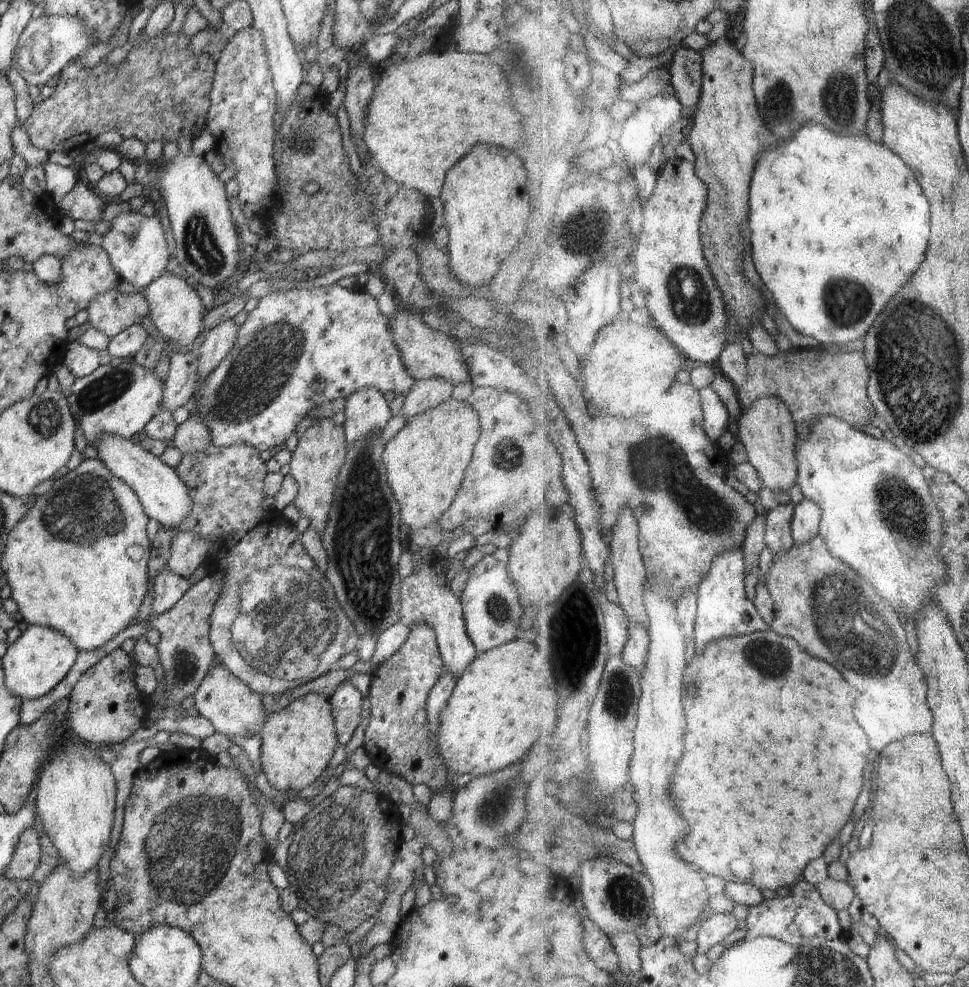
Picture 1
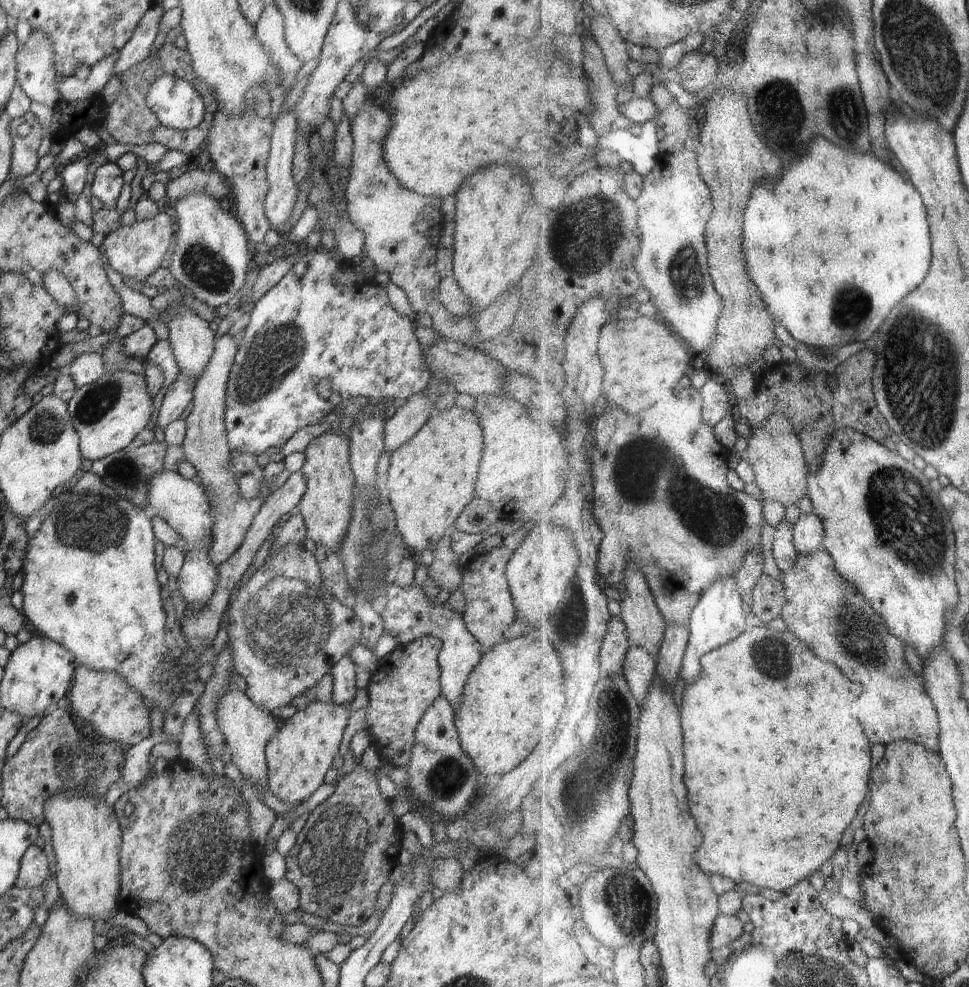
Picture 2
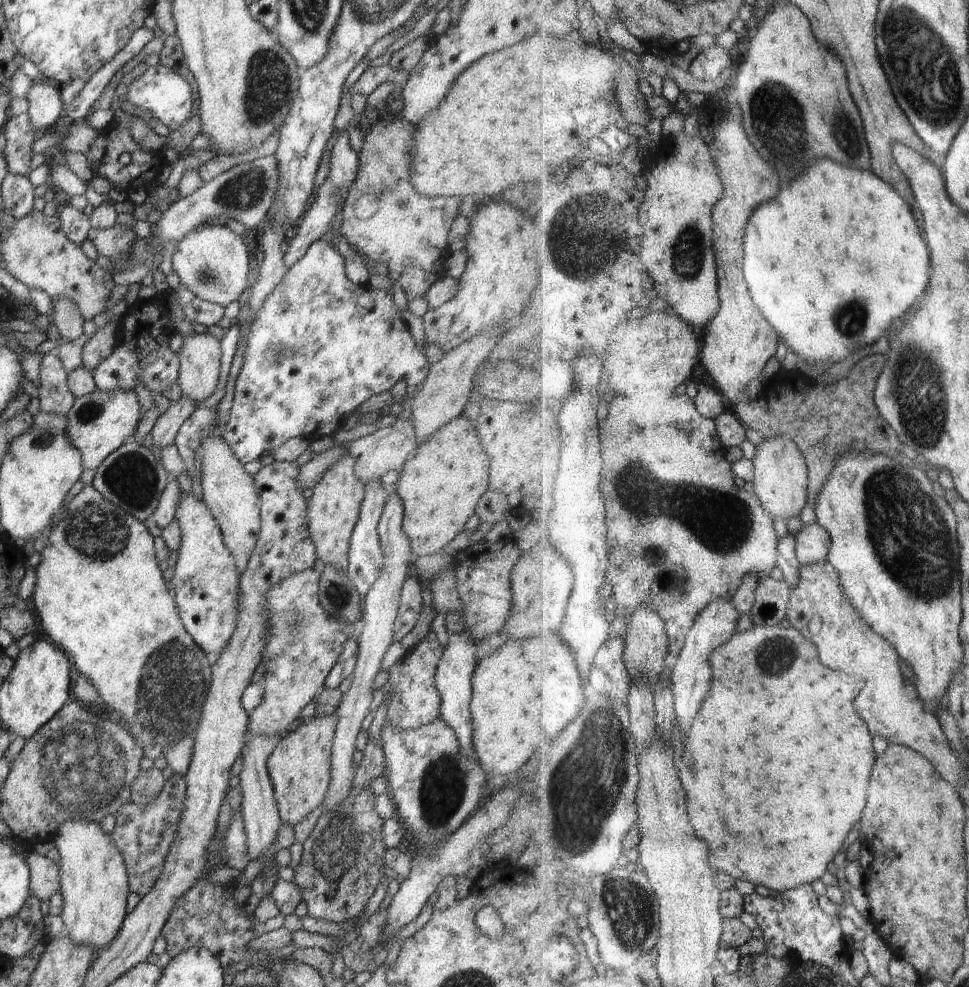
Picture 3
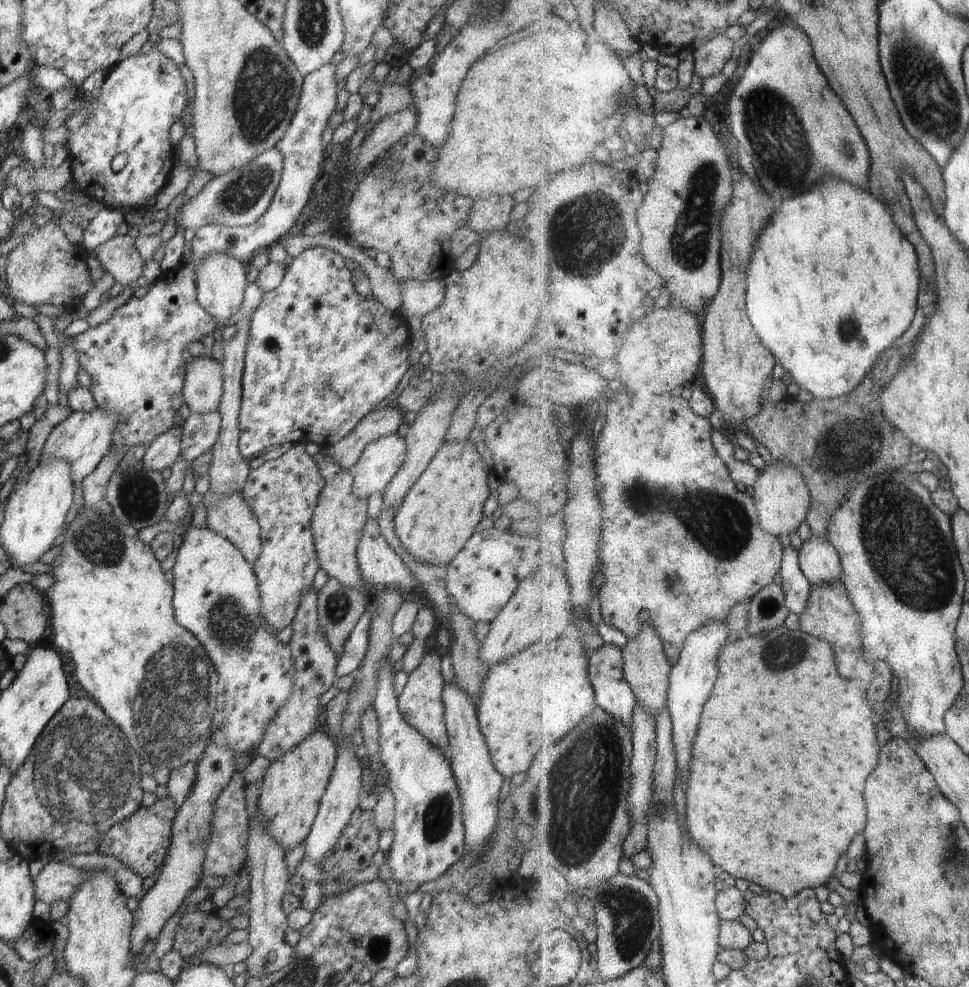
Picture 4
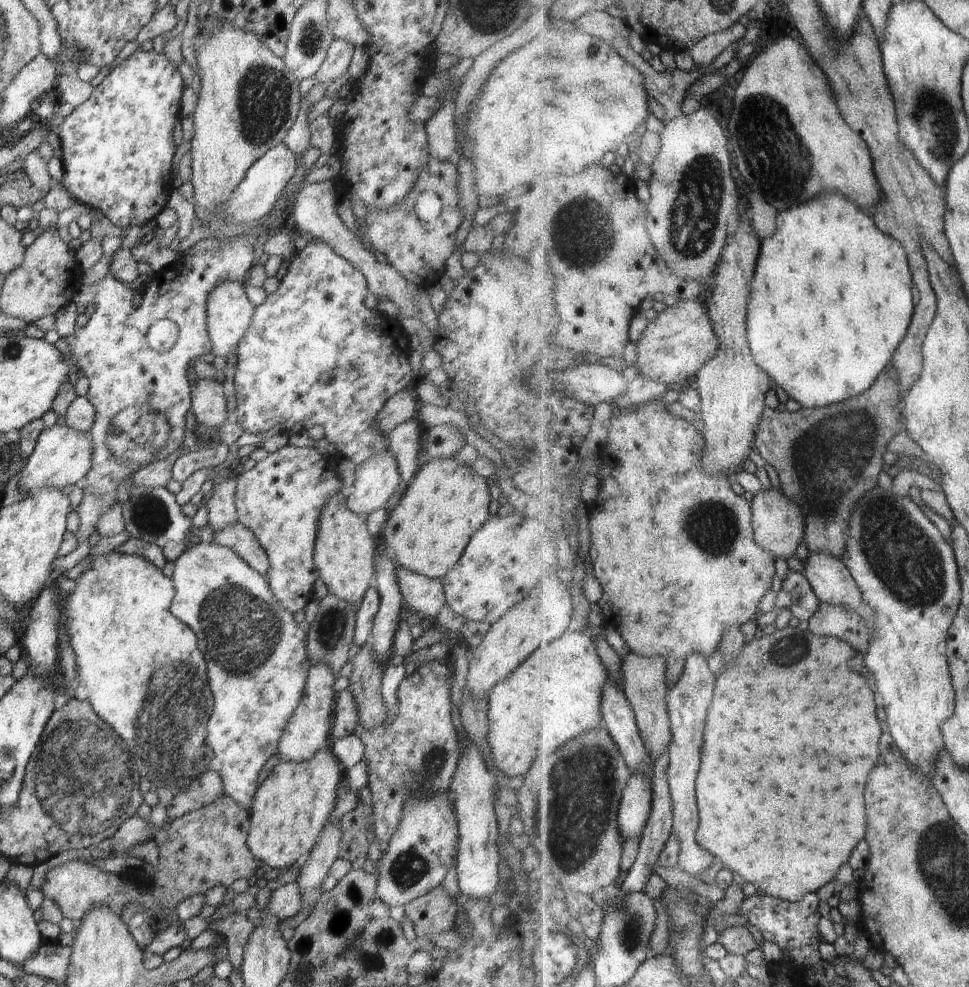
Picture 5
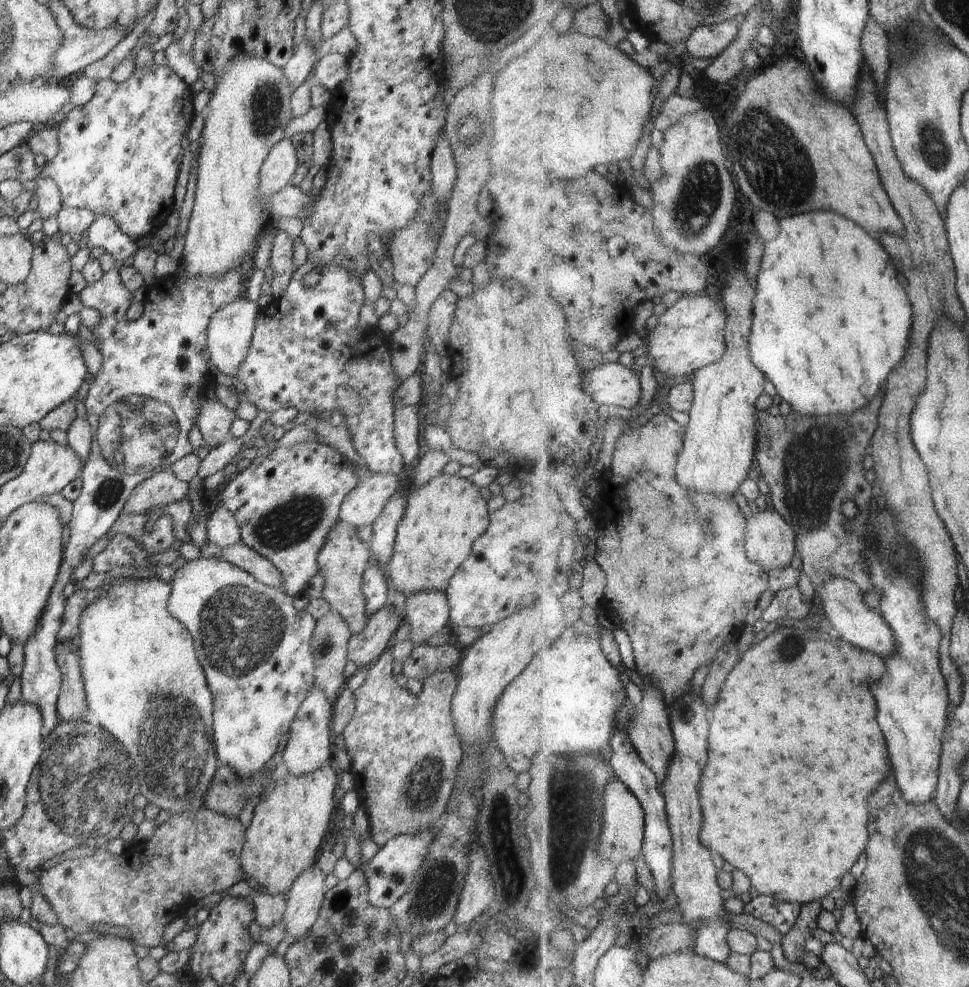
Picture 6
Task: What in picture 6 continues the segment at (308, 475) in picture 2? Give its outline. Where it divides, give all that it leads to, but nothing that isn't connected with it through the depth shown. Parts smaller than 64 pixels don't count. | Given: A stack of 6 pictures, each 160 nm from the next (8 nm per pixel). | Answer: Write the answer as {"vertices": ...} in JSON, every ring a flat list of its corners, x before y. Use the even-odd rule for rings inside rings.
{"vertices":[[342,520,336,521,317,556,318,572,325,580,322,597,330,604,331,610,344,619,352,635,362,632,367,625,367,604,361,584,371,557,371,552,364,545,364,540,358,537,356,530,356,527,345,524]]}

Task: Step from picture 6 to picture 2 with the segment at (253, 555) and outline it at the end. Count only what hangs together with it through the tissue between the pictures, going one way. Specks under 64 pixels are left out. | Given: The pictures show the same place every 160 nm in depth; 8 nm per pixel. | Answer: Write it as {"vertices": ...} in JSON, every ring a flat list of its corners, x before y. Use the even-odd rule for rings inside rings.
{"vertices":[[228,334,216,338,216,348,214,354,210,356,206,372,202,372,202,378,195,382,192,412,186,418,186,436,182,442,184,459,196,469,196,481,207,493,209,500,214,503,215,523,213,524,214,542,210,548,212,564,219,566,230,559,240,546,252,520,264,505,264,498,260,495,257,498,242,498,236,476,234,473,234,462,230,462,232,450,228,447,226,426,225,426,225,406,226,406,226,386,230,374,230,368,234,364,237,345,234,338]]}

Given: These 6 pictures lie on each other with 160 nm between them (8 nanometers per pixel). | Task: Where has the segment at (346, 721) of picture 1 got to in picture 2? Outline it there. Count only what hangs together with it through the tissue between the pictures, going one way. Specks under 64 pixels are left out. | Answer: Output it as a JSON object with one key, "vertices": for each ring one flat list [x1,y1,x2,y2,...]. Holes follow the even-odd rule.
{"vertices":[[349,655,344,656,330,672,333,678,333,704,351,704,357,693,355,675,358,666,352,662]]}

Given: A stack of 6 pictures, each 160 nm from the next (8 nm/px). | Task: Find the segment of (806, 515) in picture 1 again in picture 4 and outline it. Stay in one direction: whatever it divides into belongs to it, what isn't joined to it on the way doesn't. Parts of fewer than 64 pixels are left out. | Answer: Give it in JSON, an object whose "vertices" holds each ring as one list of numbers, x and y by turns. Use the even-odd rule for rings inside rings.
{"vertices":[[816,534,800,549,801,567,812,585,843,580,841,554,833,542]]}

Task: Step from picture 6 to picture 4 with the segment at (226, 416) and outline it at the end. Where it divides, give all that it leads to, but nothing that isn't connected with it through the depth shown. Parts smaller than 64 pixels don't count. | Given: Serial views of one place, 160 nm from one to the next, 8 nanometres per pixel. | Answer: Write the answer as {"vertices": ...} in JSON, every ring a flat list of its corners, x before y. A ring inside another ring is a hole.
{"vertices":[[194,357,185,366,183,402,194,413,216,411,223,395,223,365,214,357]]}

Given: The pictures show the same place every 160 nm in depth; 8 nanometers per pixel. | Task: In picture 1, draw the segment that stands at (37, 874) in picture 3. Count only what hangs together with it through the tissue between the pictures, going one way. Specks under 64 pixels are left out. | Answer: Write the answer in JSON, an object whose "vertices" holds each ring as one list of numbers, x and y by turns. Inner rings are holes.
{"vertices":[[27,830,20,836,20,842,16,844,14,858,4,872,4,878,10,881,32,879,41,856,39,835,35,830]]}

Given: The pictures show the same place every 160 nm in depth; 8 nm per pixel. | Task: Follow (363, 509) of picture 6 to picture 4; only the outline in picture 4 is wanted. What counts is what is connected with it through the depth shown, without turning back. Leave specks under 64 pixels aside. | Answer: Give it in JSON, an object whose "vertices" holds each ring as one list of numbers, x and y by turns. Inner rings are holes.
{"vertices":[[397,432,373,440,349,470,353,476,352,492,359,499,367,499,374,492,383,492,403,465,407,444]]}

